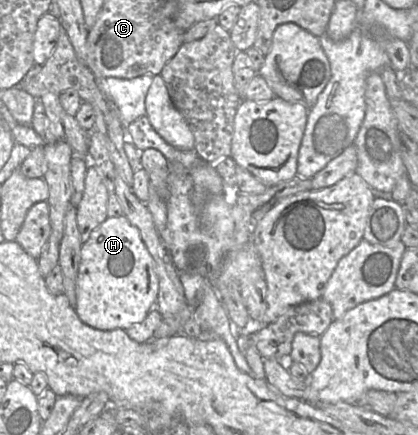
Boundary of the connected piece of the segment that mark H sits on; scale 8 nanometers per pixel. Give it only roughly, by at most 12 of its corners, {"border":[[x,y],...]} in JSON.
{"border":[[124,215],[82,244],[74,310],[128,329],[156,307],[154,261]]}

